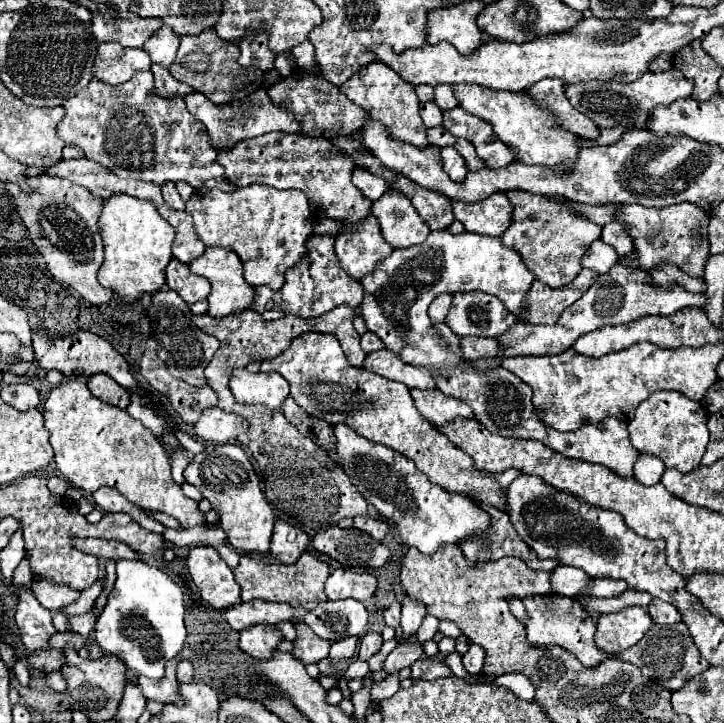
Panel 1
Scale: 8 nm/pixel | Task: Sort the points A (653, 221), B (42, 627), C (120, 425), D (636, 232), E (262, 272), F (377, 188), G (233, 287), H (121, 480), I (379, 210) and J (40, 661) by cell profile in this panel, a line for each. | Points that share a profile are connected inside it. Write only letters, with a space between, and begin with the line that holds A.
A D
B
C H
E
F
G
I
J

